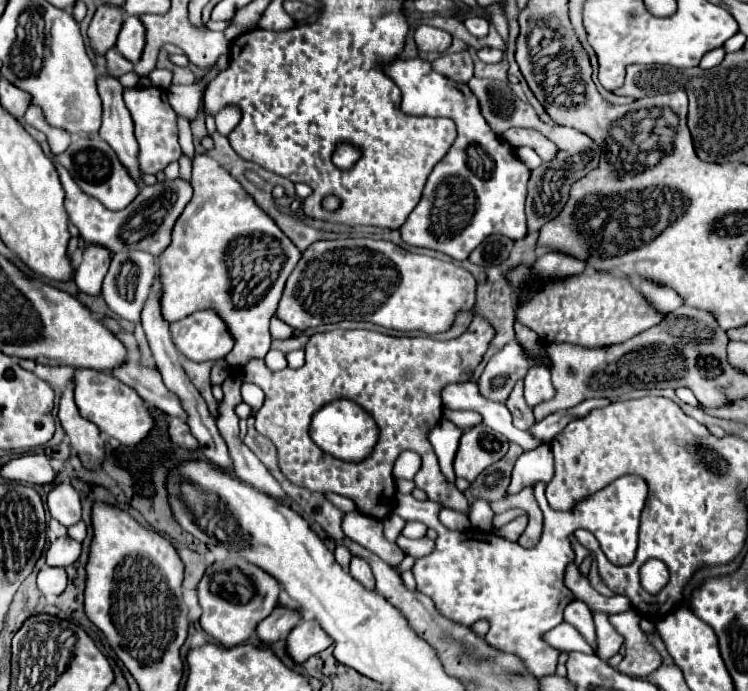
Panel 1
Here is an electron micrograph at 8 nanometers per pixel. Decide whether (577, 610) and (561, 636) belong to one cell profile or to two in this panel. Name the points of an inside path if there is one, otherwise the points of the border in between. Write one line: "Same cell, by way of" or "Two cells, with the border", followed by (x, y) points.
Two cells, with the border (564, 622), (573, 625), (586, 638), (586, 641), (593, 647), (594, 654)

